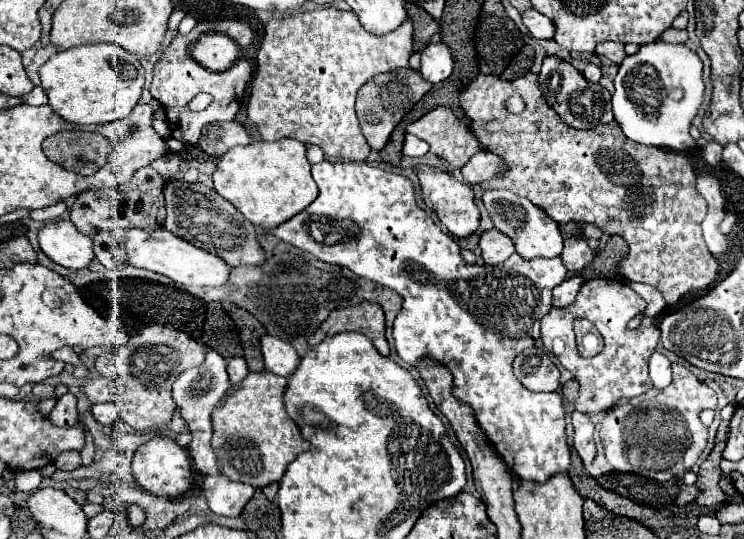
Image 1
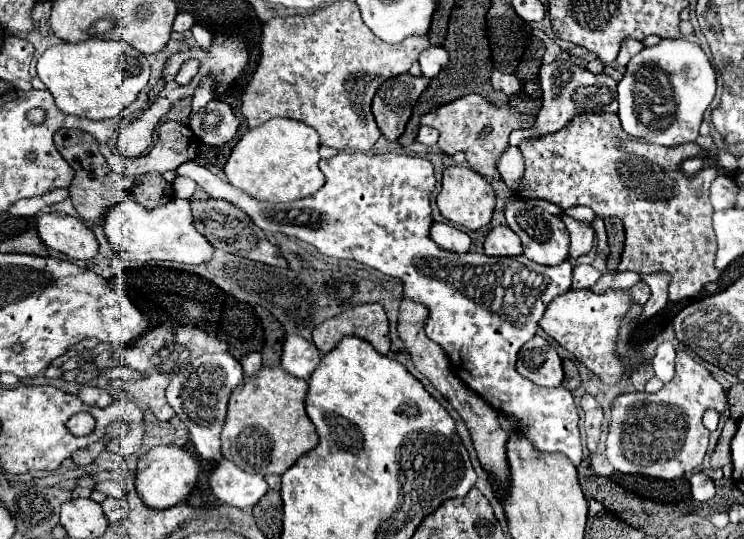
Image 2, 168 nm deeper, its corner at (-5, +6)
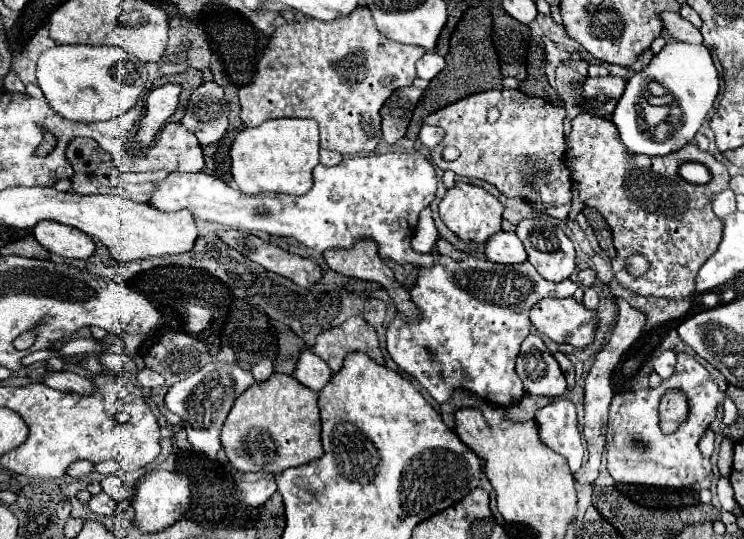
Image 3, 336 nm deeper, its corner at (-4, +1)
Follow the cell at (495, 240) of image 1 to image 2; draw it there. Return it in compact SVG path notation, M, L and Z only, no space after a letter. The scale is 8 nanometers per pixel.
M506 225L502 227L494 227L484 241L484 253L498 257L498 255L520 255L522 253L522 243L516 237L516 233L512 233Z

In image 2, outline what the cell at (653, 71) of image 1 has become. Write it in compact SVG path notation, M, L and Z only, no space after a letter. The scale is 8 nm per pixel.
M664 39L630 59L624 79L618 83L618 117L628 135L664 147L678 147L696 141L702 115L714 93L716 71L702 47L686 39Z

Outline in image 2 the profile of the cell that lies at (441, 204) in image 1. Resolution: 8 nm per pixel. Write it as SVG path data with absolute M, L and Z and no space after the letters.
M452 165L444 171L442 191L436 197L436 205L448 221L466 227L468 231L478 231L484 225L488 225L492 219L492 213L496 207L496 193L494 193L492 185L476 171L472 171L464 165Z

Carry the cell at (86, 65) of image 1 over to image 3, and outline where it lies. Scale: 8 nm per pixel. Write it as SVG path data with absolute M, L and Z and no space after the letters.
M55 46L45 50L37 62L37 84L51 108L77 122L111 120L135 106L147 82L145 64L117 46Z

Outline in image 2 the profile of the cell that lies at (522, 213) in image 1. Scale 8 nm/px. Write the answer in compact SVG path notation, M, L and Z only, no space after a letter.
M514 199L514 201L506 203L504 217L506 217L508 227L520 237L522 247L524 247L524 255L530 261L552 267L552 265L560 265L560 263L564 263L568 259L570 237L568 237L568 231L564 227L564 223L556 215L550 215L540 207L532 207L532 205L528 205L528 203L520 201L520 199Z

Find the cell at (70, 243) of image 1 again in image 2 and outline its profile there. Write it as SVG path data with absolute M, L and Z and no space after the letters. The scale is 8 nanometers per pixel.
M54 211L44 213L38 217L36 231L48 247L72 259L92 259L98 253L94 233L78 217L60 215Z

